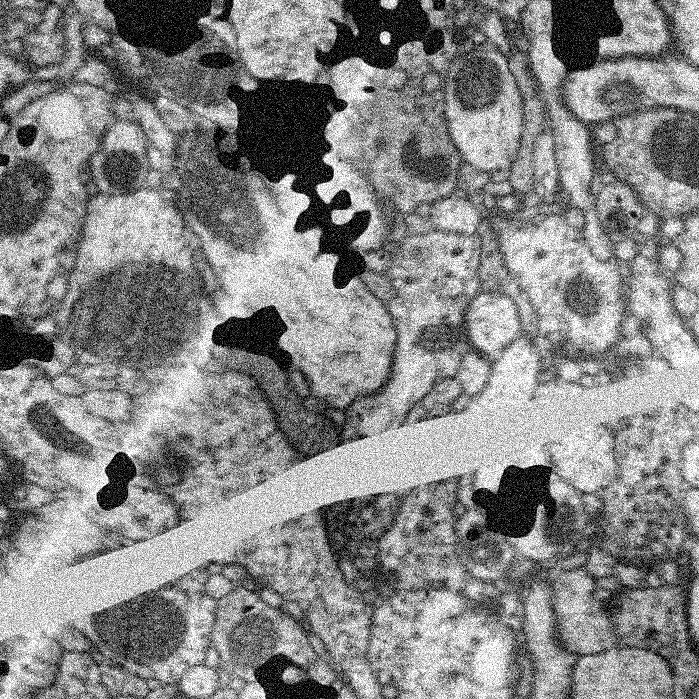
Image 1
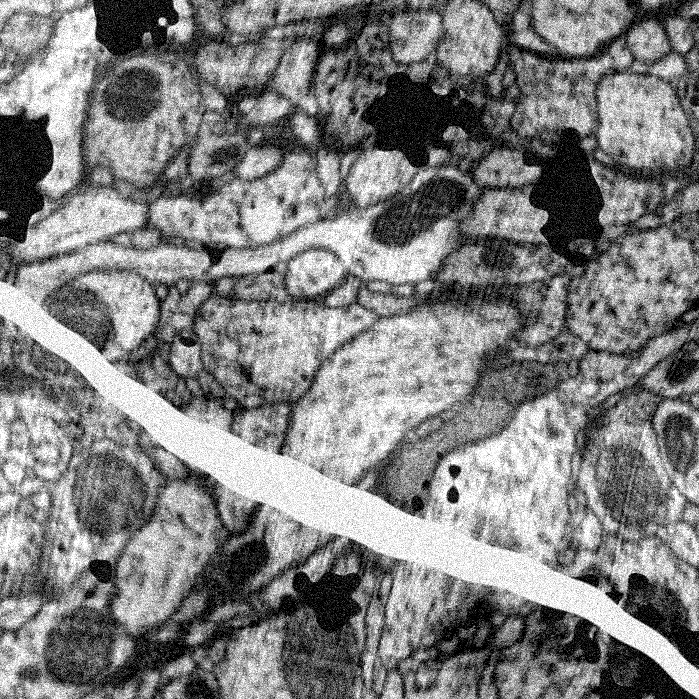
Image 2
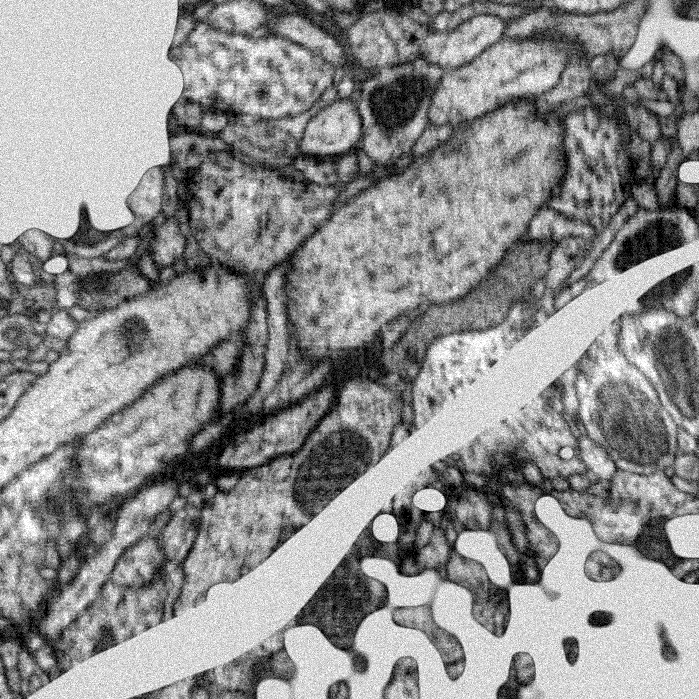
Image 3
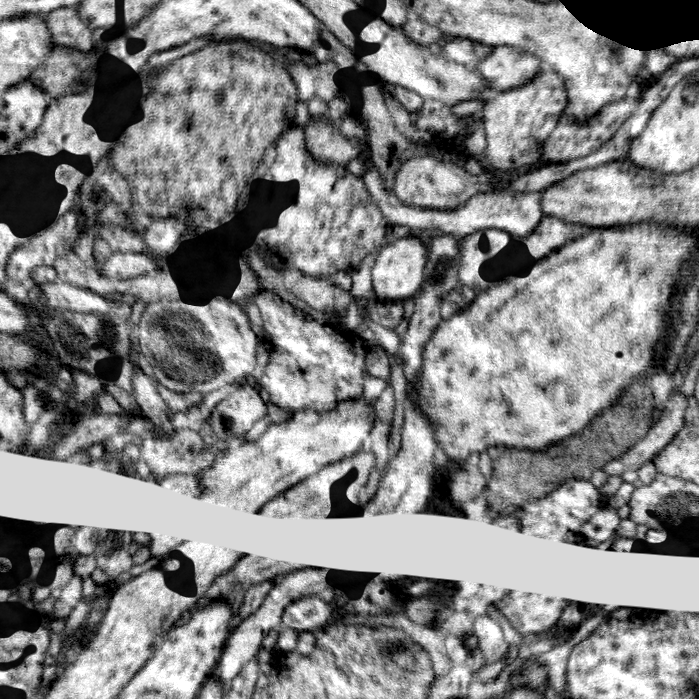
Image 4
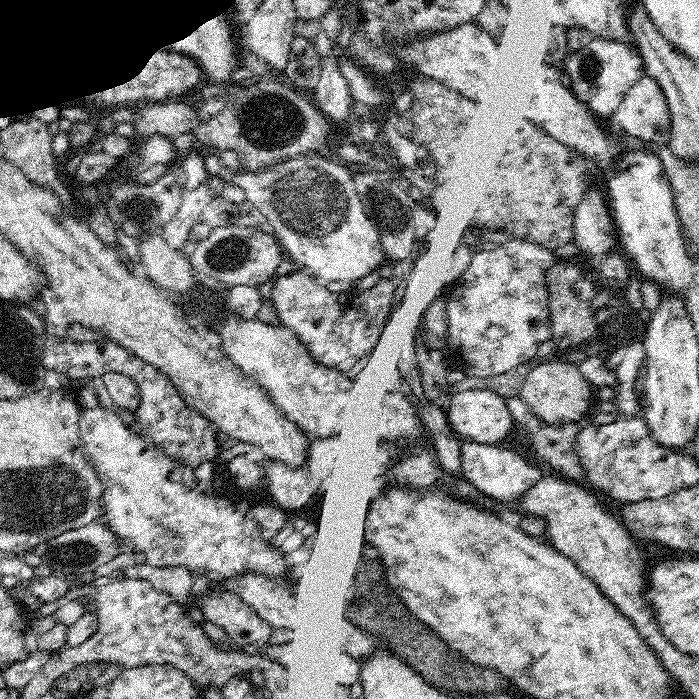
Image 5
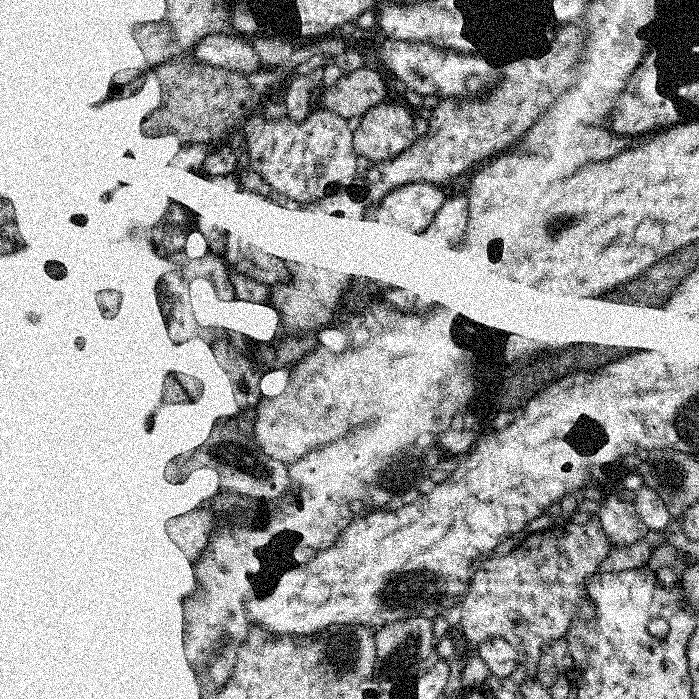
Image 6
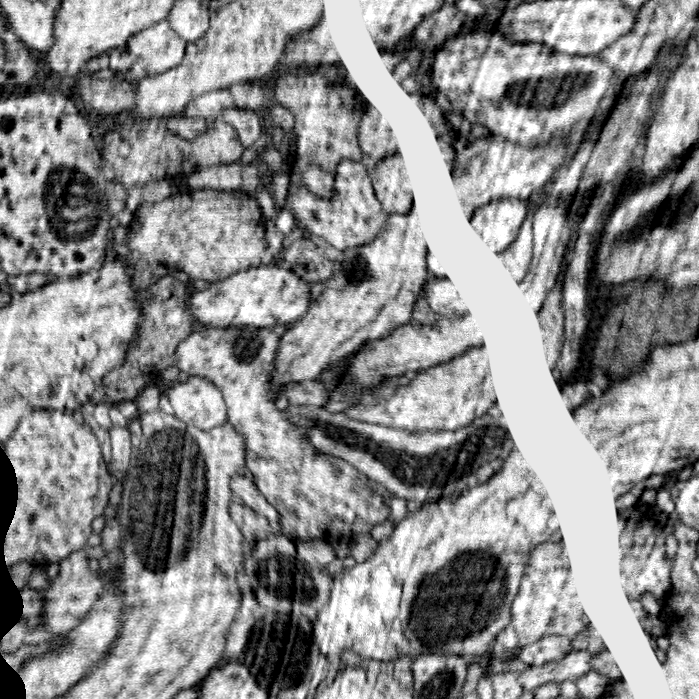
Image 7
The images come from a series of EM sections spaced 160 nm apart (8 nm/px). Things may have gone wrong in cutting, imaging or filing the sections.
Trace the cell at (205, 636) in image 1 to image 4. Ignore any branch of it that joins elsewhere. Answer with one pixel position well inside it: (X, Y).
(653, 687)

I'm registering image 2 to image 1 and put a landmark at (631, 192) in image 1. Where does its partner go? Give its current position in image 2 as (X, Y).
(177, 143)

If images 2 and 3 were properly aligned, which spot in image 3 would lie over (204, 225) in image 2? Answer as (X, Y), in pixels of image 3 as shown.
(205, 93)

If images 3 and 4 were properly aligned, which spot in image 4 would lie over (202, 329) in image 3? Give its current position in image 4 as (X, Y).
(288, 470)

